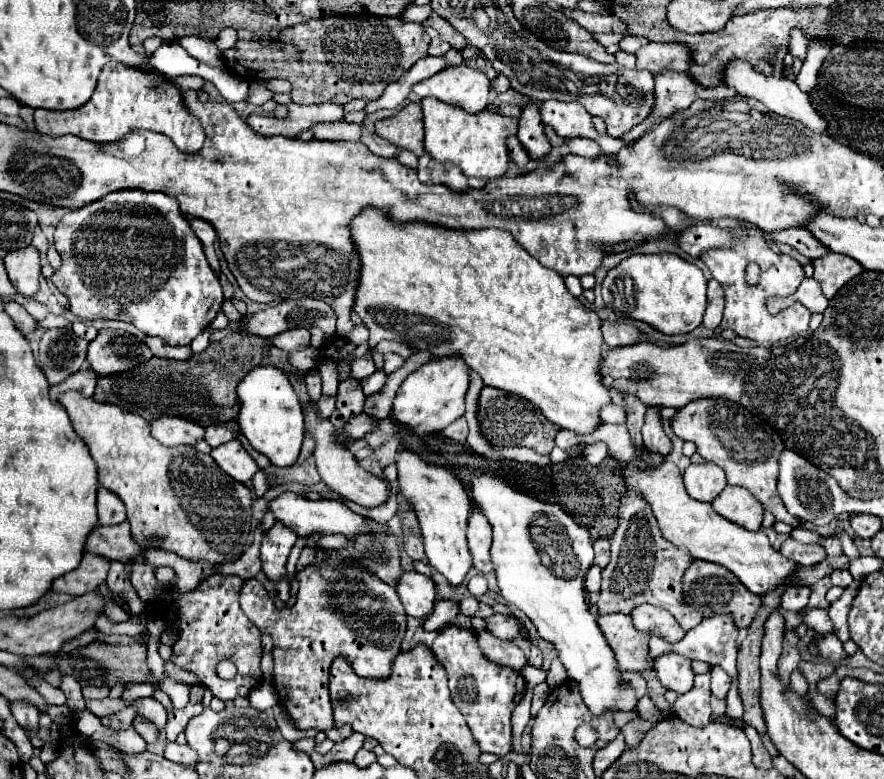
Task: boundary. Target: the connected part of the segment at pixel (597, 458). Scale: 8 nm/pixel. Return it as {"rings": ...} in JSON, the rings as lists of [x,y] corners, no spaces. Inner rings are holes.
{"rings":[[[595,442],[595,444],[583,448],[583,458],[589,464],[599,464],[605,456],[607,456],[607,446],[603,442]]]}

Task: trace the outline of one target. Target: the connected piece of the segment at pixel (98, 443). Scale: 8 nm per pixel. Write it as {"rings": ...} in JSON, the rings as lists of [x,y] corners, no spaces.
{"rings":[[[65,392],[59,400],[73,422],[75,432],[89,446],[99,470],[99,486],[115,492],[123,500],[127,508],[127,522],[131,524],[131,536],[139,542],[139,546],[173,552],[193,562],[205,560],[209,564],[235,562],[241,558],[253,520],[253,494],[245,484],[225,474],[209,454],[195,452],[193,446],[167,448],[159,444],[151,436],[147,420],[125,412],[119,406],[99,404],[91,398],[83,398],[79,392]]]}

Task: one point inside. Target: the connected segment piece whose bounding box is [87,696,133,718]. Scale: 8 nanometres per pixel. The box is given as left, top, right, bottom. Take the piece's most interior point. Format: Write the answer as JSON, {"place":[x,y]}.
{"place":[107,706]}

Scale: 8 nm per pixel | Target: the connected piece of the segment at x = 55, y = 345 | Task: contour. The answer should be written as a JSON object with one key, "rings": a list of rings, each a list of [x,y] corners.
{"rings":[[[71,328],[47,330],[41,338],[39,368],[43,370],[51,386],[79,372],[85,356],[87,356],[87,340],[75,336]]]}

